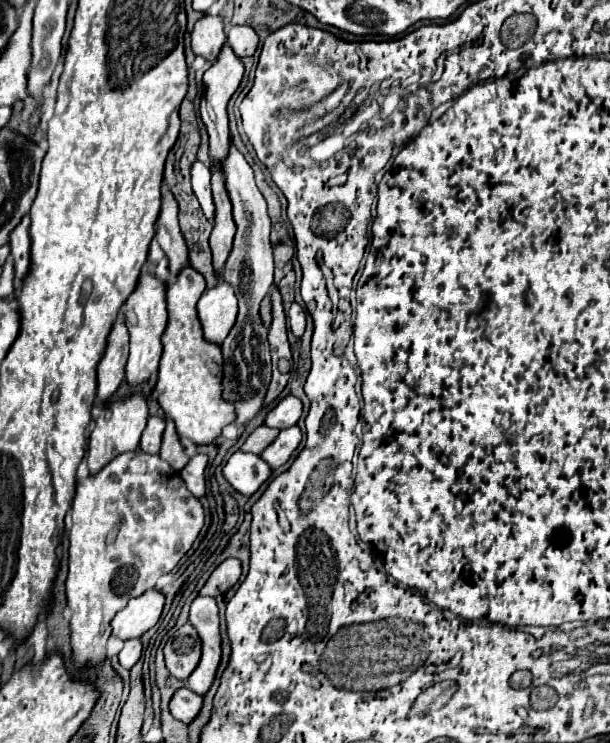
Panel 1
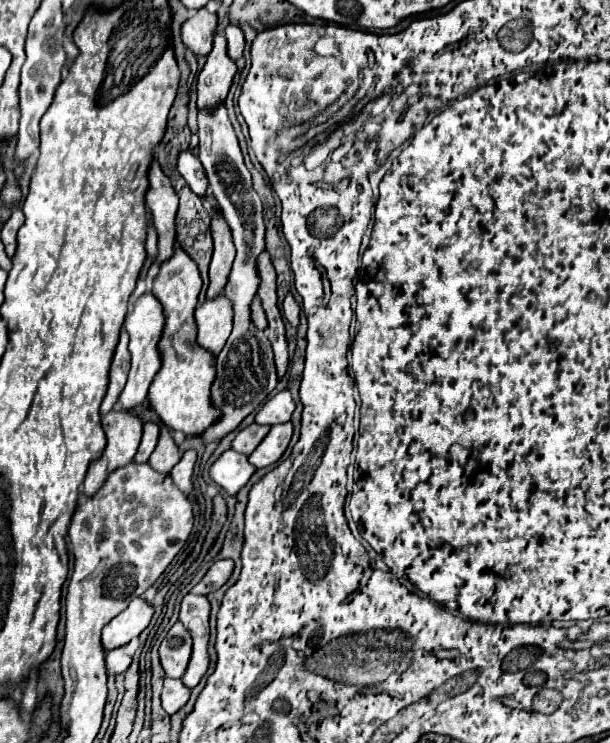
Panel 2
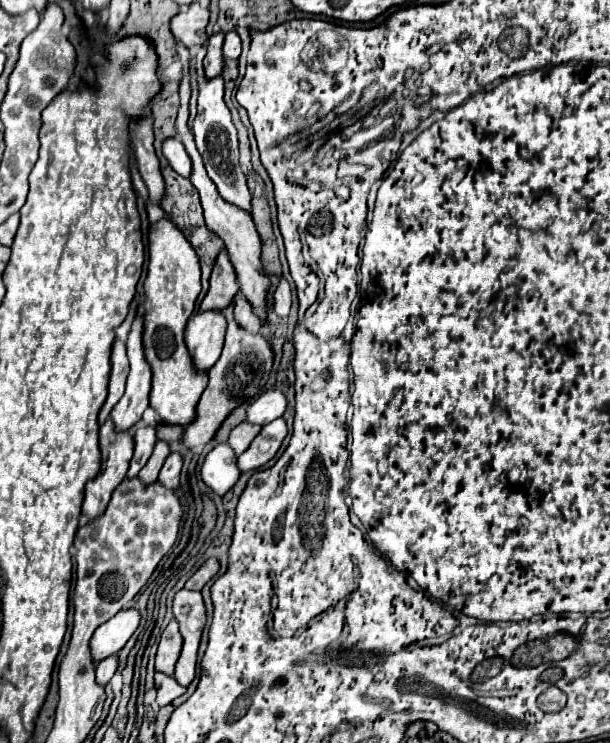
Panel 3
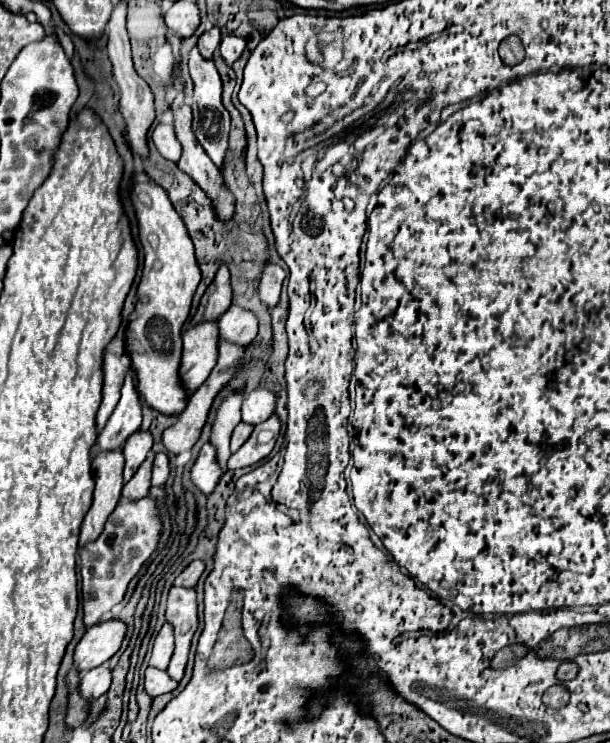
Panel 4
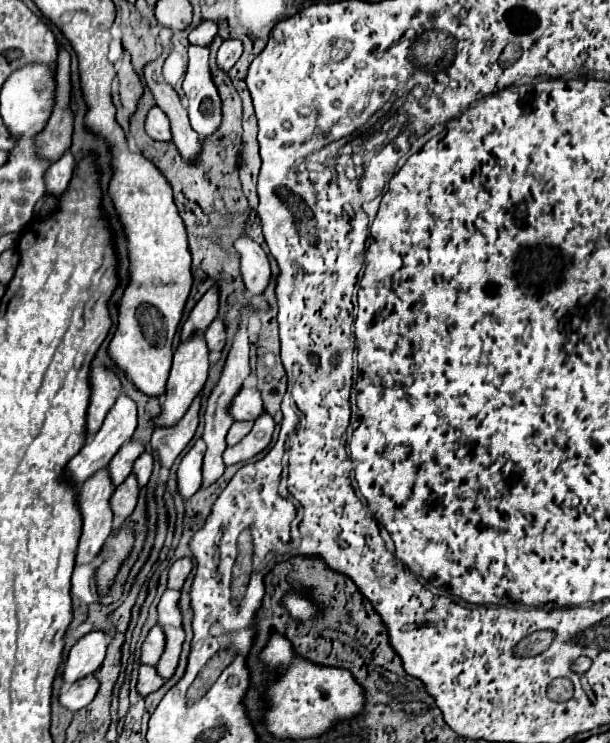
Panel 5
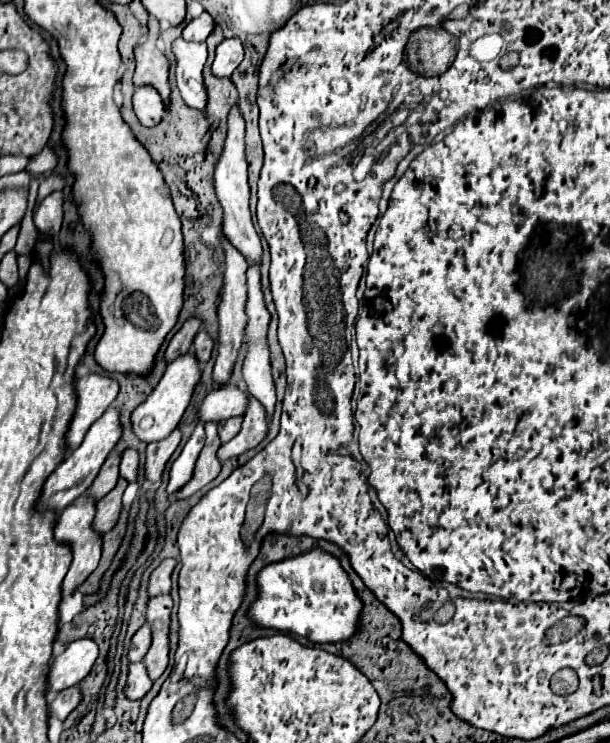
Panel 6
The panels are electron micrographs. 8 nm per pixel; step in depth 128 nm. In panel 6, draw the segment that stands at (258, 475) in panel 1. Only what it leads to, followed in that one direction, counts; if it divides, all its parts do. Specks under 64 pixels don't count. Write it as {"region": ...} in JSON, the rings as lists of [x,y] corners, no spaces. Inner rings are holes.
{"region":[[[198,424],[196,430],[192,432],[192,436],[188,438],[188,442],[184,444],[180,456],[174,460],[172,468],[170,468],[170,482],[168,482],[168,494],[174,494],[176,490],[180,490],[190,478],[192,478],[192,470],[194,470],[194,462],[204,446],[204,424]]]}

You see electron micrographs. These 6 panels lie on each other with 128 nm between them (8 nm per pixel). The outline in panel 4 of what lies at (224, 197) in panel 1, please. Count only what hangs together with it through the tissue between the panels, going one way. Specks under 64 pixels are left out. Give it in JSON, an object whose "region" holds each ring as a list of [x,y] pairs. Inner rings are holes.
{"region":[[[222,266],[214,278],[214,282],[204,292],[198,312],[192,318],[192,324],[200,322],[216,322],[232,302],[232,288],[230,288],[230,274],[228,268]]]}

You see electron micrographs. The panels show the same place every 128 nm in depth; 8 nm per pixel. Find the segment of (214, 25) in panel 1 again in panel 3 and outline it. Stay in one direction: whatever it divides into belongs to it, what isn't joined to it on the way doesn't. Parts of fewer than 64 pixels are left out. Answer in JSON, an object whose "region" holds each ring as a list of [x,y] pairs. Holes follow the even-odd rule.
{"region":[[[192,2],[188,8],[182,8],[170,20],[172,34],[188,48],[200,46],[204,42],[206,24],[208,24],[208,8],[198,6],[198,2]]]}

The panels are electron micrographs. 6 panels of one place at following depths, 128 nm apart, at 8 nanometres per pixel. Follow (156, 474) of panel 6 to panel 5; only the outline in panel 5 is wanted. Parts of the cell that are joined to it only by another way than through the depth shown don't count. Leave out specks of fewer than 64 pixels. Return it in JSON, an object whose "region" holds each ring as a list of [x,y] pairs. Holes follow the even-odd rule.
{"region":[[[200,396],[192,402],[184,418],[170,428],[158,428],[152,434],[152,450],[158,450],[158,464],[162,468],[170,468],[178,454],[186,448],[198,428],[198,410],[200,410]]]}

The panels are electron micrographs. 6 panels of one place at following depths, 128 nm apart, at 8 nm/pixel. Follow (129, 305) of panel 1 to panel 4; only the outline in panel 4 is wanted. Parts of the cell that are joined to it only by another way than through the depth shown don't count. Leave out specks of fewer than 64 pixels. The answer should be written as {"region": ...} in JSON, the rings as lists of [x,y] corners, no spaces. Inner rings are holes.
{"region":[[[134,372],[128,374],[128,382],[122,386],[122,398],[118,406],[114,408],[110,420],[106,422],[106,428],[98,434],[94,454],[100,452],[110,452],[110,450],[120,450],[122,444],[130,434],[134,434],[140,424],[142,424],[142,410],[138,404],[138,394],[134,386]]]}

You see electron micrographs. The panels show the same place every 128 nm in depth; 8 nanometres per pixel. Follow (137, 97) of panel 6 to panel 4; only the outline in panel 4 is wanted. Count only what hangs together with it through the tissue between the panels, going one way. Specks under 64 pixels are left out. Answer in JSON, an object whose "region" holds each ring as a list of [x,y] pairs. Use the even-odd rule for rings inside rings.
{"region":[[[156,126],[154,132],[152,132],[152,140],[154,140],[158,152],[164,158],[168,158],[172,162],[178,162],[178,158],[180,158],[180,142],[176,140],[172,126]]]}

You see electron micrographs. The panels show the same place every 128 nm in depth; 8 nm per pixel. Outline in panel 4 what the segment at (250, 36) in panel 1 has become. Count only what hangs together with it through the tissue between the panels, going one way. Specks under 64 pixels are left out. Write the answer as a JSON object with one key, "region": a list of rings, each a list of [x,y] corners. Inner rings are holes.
{"region":[[[230,34],[230,36],[224,36],[222,42],[220,42],[220,54],[222,54],[224,62],[226,62],[228,66],[232,66],[232,62],[236,62],[236,60],[240,58],[244,46],[246,46],[246,44],[244,44],[242,38],[232,36],[232,34]]]}

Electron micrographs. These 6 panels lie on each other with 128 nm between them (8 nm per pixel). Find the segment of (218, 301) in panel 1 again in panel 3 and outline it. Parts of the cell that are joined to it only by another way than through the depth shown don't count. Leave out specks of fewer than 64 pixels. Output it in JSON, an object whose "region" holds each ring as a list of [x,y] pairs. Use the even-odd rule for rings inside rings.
{"region":[[[202,312],[190,318],[184,340],[198,372],[208,372],[220,358],[226,332],[226,318],[220,312]]]}

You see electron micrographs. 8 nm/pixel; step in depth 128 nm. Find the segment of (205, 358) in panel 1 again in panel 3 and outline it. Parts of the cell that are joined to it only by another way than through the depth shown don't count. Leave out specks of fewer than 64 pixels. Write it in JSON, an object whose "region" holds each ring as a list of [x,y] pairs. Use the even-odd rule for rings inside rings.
{"region":[[[168,218],[150,224],[148,230],[148,276],[144,282],[144,354],[152,368],[150,406],[162,422],[186,426],[196,416],[196,404],[208,384],[206,374],[198,374],[184,344],[184,328],[194,312],[194,302],[200,294],[200,264],[198,254],[186,236]]]}

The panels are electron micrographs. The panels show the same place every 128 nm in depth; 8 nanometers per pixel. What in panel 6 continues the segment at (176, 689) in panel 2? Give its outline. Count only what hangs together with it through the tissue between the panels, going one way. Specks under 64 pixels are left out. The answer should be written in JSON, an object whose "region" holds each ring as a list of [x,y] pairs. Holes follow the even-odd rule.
{"region":[[[142,662],[130,664],[128,678],[124,686],[124,694],[128,700],[140,700],[152,688],[152,680],[146,674],[146,666]]]}

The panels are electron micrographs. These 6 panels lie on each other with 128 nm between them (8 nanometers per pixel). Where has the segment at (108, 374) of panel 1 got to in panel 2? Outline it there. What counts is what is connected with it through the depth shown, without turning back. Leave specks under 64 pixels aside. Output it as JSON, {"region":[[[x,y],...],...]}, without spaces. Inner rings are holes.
{"region":[[[120,332],[120,342],[116,346],[116,354],[112,360],[112,368],[110,368],[110,384],[108,384],[108,392],[104,396],[104,402],[100,406],[100,414],[104,416],[106,412],[110,412],[120,396],[120,392],[124,390],[126,378],[130,372],[130,352],[128,352],[128,332]]]}

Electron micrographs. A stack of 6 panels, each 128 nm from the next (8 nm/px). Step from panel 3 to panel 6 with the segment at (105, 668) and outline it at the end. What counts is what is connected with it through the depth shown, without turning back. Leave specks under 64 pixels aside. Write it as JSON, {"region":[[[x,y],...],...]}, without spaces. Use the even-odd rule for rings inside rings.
{"region":[[[72,686],[72,688],[62,690],[62,692],[56,694],[56,698],[48,704],[50,716],[56,716],[56,718],[60,718],[60,720],[66,720],[66,716],[78,706],[80,698],[82,698],[82,696],[80,696],[78,686]]]}

